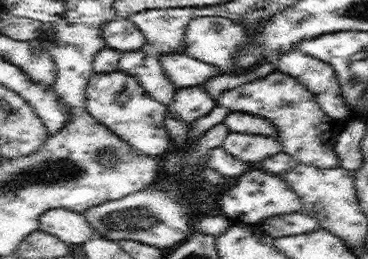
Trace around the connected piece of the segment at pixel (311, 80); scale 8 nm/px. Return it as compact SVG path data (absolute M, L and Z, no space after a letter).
M293 48L281 54L278 63L279 71L295 77L295 80L311 90L327 116L341 122L351 119L352 114L346 107L337 75L328 62Z

